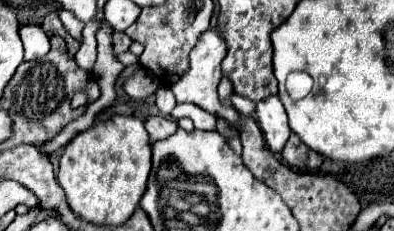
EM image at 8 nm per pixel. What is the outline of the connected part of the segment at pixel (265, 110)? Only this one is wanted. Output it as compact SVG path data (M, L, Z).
M269 97L269 99L263 99L261 103L257 103L255 119L263 131L267 147L279 157L281 149L285 147L285 143L291 135L291 127L287 123L287 113L285 113L281 99Z

